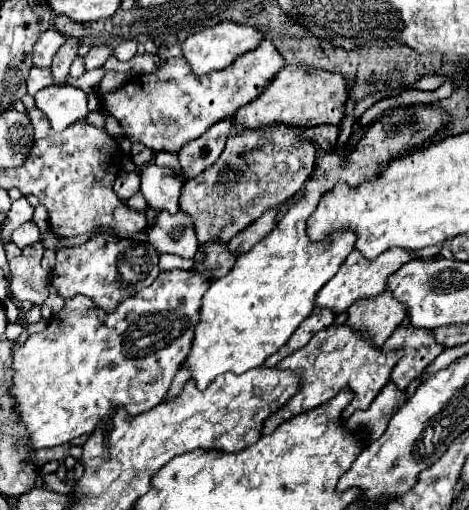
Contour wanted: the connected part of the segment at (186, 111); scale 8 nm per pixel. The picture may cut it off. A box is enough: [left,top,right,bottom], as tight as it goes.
[101,40,285,152]

